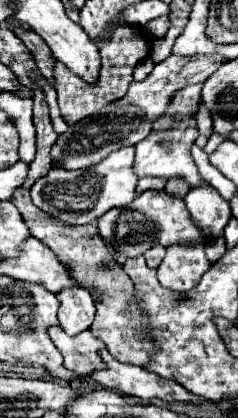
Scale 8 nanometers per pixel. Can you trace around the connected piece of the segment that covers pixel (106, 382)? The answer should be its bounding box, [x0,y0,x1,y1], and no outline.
[91,348,203,402]

